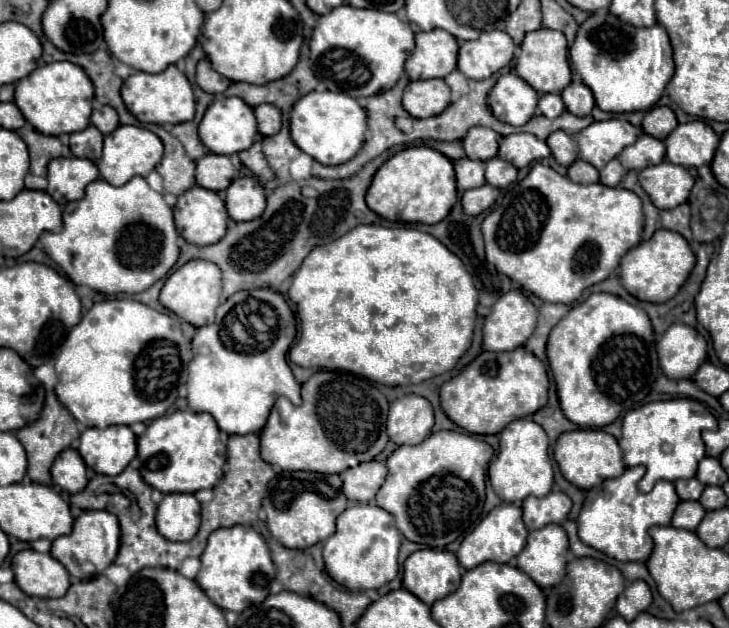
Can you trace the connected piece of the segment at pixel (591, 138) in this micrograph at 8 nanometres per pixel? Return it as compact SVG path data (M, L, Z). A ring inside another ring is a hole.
M613 118L593 122L577 134L579 158L601 170L601 166L615 158L625 146L631 146L637 140L637 134L637 128L627 120Z

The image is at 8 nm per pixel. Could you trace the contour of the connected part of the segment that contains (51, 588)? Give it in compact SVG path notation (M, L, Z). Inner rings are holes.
M23 550L13 558L15 584L29 596L61 598L69 590L69 574L51 554Z

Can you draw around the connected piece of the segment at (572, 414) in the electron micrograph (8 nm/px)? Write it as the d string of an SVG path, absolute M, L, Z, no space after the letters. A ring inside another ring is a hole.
M607 292L591 294L585 302L573 306L551 328L547 340L547 358L551 374L557 382L557 394L559 394L559 404L563 414L571 422L579 426L591 426L591 428L607 426L621 412L641 406L659 374L655 338L653 338L649 316L641 308Z

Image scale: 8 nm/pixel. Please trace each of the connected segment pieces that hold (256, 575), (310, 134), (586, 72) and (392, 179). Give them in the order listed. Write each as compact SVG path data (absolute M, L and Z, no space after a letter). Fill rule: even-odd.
M231 526L215 530L209 536L207 548L201 554L201 570L195 580L219 608L241 612L249 606L261 604L267 598L273 578L275 566L263 536L251 526Z
M327 90L309 92L301 96L291 110L293 142L321 164L335 166L351 160L357 154L357 150L363 146L365 130L367 130L367 114L357 104L357 100L347 94L333 94Z
M607 10L595 12L579 26L569 58L581 80L593 90L597 106L607 112L635 112L653 108L675 70L673 48L661 24L637 30L635 26L613 18Z
M411 146L389 158L373 176L367 206L381 218L409 224L437 224L457 202L453 162L427 146Z

